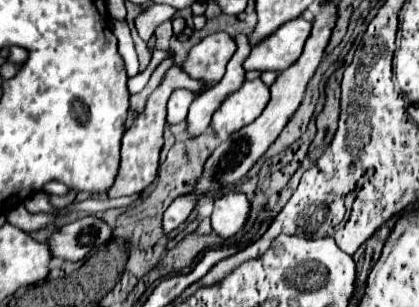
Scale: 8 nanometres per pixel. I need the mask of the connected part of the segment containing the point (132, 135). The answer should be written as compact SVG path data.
M179 66L169 68L169 72L165 74L165 80L161 82L161 86L147 98L145 110L135 118L135 122L131 124L131 128L123 134L121 140L121 162L119 162L119 170L115 176L113 186L107 190L109 198L119 198L119 196L133 196L143 192L155 178L157 178L157 168L159 168L159 152L163 148L163 126L165 126L165 106L167 100L171 96L173 90L177 88L185 88L195 92L195 96L203 94L203 82L189 78L187 72L183 72Z

